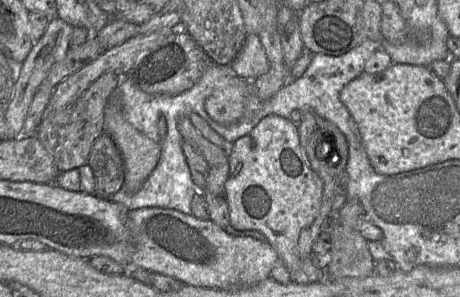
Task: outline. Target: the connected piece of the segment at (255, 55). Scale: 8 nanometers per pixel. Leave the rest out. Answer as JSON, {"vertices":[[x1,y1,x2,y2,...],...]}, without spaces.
{"vertices":[[247,34,245,41,230,63,235,73,244,79,255,79,270,69,270,62,264,47,255,34]]}

